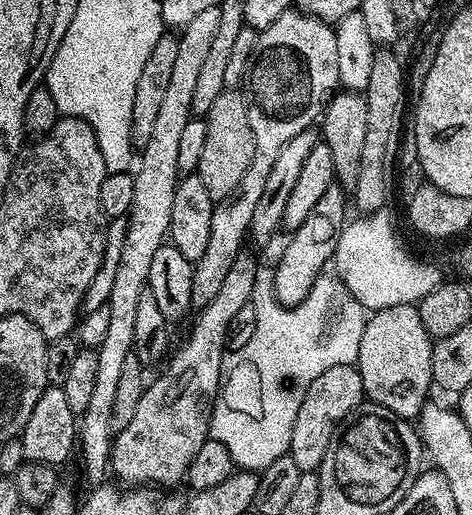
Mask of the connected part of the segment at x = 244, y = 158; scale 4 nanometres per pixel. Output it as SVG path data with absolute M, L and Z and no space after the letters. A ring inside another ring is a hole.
M224 89L213 101L213 109L205 116L205 150L201 153L201 161L197 174L205 181L205 189L209 189L209 197L216 201L229 197L237 185L241 185L241 177L249 169L255 152L253 129L249 129L249 109L247 97L242 90Z

